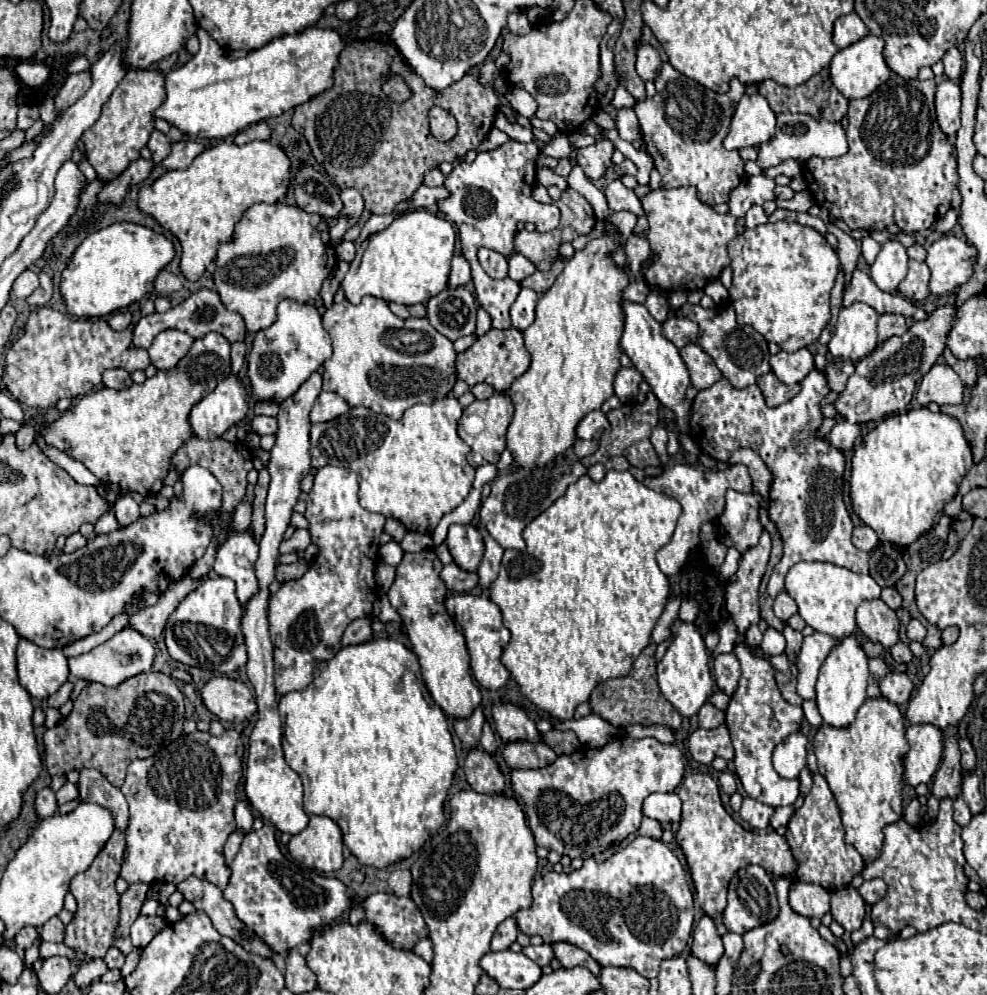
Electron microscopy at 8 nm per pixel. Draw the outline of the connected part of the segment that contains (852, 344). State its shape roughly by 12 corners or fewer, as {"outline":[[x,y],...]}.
{"outline":[[839,311],[829,353],[861,361],[877,347],[877,311]]}

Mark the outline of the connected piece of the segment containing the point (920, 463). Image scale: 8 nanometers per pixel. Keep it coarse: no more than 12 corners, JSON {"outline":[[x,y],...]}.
{"outline":[[891,415],[851,459],[853,509],[907,547],[957,495],[955,417]]}

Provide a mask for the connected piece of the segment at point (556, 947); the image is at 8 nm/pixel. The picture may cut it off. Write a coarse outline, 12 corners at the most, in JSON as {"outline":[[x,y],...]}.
{"outline":[[553,943],[553,953],[565,969],[583,965],[599,975],[601,969],[589,953],[563,943]]}

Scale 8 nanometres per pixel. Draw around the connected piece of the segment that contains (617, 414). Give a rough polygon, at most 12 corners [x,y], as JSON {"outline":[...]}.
{"outline":[[659,401],[607,413],[611,431],[583,457],[591,467],[623,455],[635,467],[661,465],[651,447]]}

